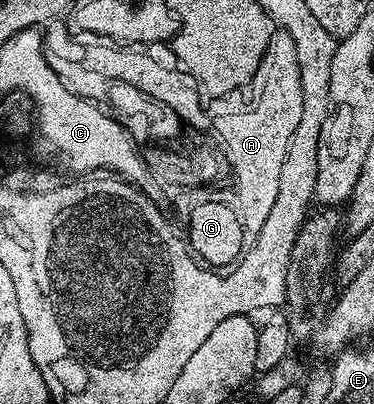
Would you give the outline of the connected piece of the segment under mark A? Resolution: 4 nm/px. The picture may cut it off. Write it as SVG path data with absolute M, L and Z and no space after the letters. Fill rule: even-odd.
M275 28L253 84L258 85L254 110L251 113L234 113L218 125L224 161L234 161L234 169L238 169L238 174L232 179L232 188L242 193L238 201L241 202L243 221L246 221L251 231L263 224L276 203L276 195L280 195L280 170L288 155L288 143L292 143L292 135L296 135L300 111L304 111L304 91L296 43L292 43L292 35L288 35L286 29Z

